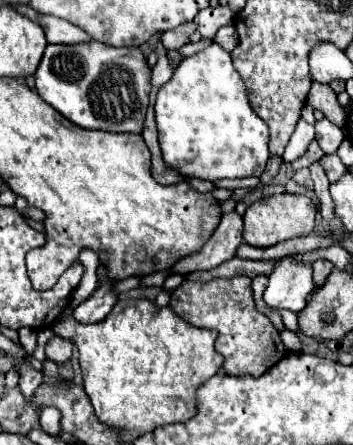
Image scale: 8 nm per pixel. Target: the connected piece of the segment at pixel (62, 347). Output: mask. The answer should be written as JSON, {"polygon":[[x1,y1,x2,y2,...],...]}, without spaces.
{"polygon":[[54,335,54,337,46,343,46,357,48,357,50,361,54,361,54,363,64,363,64,361,70,359,72,349,74,349,72,341]]}

